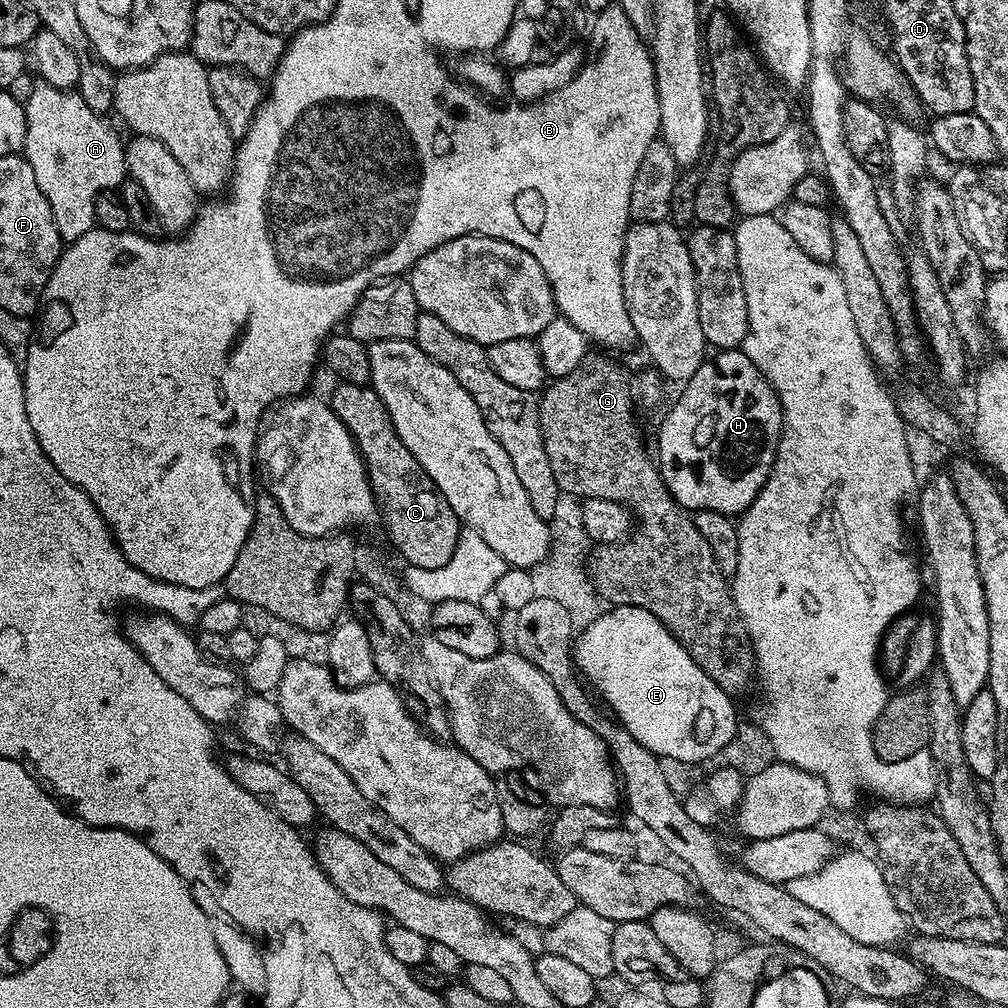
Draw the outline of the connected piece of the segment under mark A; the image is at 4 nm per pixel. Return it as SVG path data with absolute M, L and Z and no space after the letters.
M43 82L34 86L34 94L24 105L26 114L26 142L22 153L34 170L38 190L46 194L58 226L61 241L82 238L97 227L96 199L119 189L128 176L124 157L125 141L107 124L99 112L90 110L82 102L80 93L67 88L55 88Z

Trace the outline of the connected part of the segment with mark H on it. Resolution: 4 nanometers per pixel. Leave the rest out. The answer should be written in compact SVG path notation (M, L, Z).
M720 350L715 353L716 357L705 359L704 363L698 366L698 370L683 385L680 397L672 404L672 409L664 416L664 421L660 424L660 437L656 440L656 448L660 451L658 455L658 467L664 484L670 490L670 494L675 498L680 507L685 510L699 510L701 512L717 512L723 516L739 517L740 513L748 509L749 503L762 490L762 486L768 480L768 475L772 469L772 463L778 450L778 442L782 434L782 406L780 399L776 397L776 391L770 386L770 382L758 370L758 366L749 364L746 354L742 350Z

